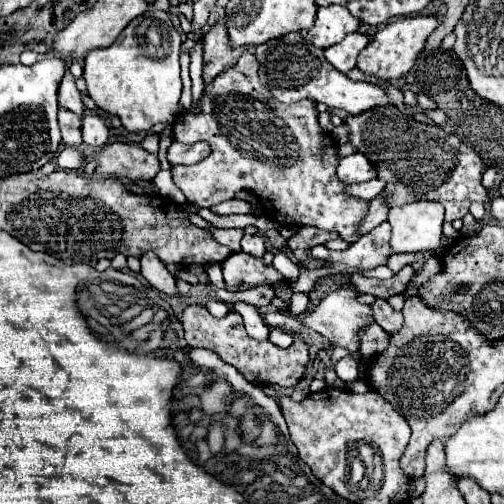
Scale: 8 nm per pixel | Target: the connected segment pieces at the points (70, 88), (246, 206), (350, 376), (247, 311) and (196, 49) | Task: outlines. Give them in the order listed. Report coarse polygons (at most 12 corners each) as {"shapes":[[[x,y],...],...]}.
{"shapes":[[[64,73],[58,103],[78,115],[84,113],[76,79]],[[230,199],[210,209],[218,215],[254,213],[254,207],[240,199]],[[346,356],[336,363],[342,381],[358,379],[358,361]],[[244,301],[232,307],[244,317],[244,327],[254,339],[268,339],[270,327],[258,307]],[[202,43],[190,49],[190,77],[202,77]]]}

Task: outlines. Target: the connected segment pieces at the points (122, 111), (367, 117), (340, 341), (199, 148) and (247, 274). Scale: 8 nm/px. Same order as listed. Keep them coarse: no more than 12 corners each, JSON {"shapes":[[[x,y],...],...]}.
{"shapes":[[[148,9],[88,53],[88,95],[130,133],[178,117],[180,33]],[[396,107],[348,117],[392,207],[488,201],[472,147]],[[336,289],[304,325],[354,353],[374,323],[356,289]],[[172,141],[170,165],[194,165],[210,155],[210,145]],[[244,251],[222,263],[226,289],[232,293],[286,279],[262,257]]]}

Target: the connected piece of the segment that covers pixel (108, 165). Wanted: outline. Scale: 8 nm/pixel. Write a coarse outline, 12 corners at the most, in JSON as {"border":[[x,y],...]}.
{"border":[[140,145],[100,149],[96,177],[152,181],[158,157]]}

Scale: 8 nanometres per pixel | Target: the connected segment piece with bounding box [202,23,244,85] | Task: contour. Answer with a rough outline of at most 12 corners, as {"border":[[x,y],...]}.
{"border":[[224,23],[204,35],[204,85],[236,65],[244,47],[228,47]]}

